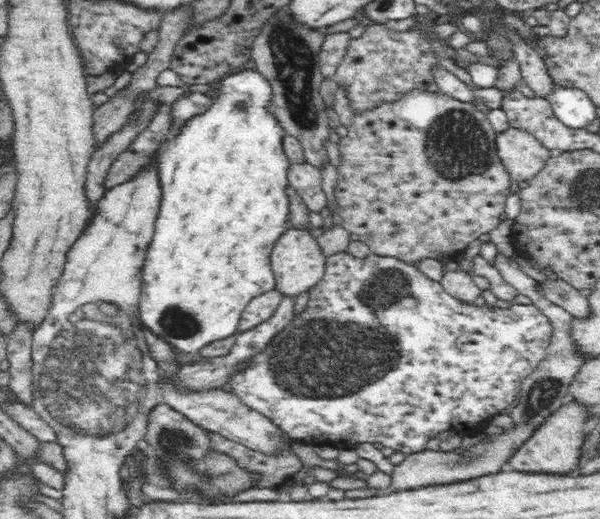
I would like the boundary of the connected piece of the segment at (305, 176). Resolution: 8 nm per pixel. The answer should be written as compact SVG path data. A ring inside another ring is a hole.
M305 160L302 163L290 163L286 175L291 186L301 194L309 212L320 213L324 205L324 196L320 193L320 169Z

